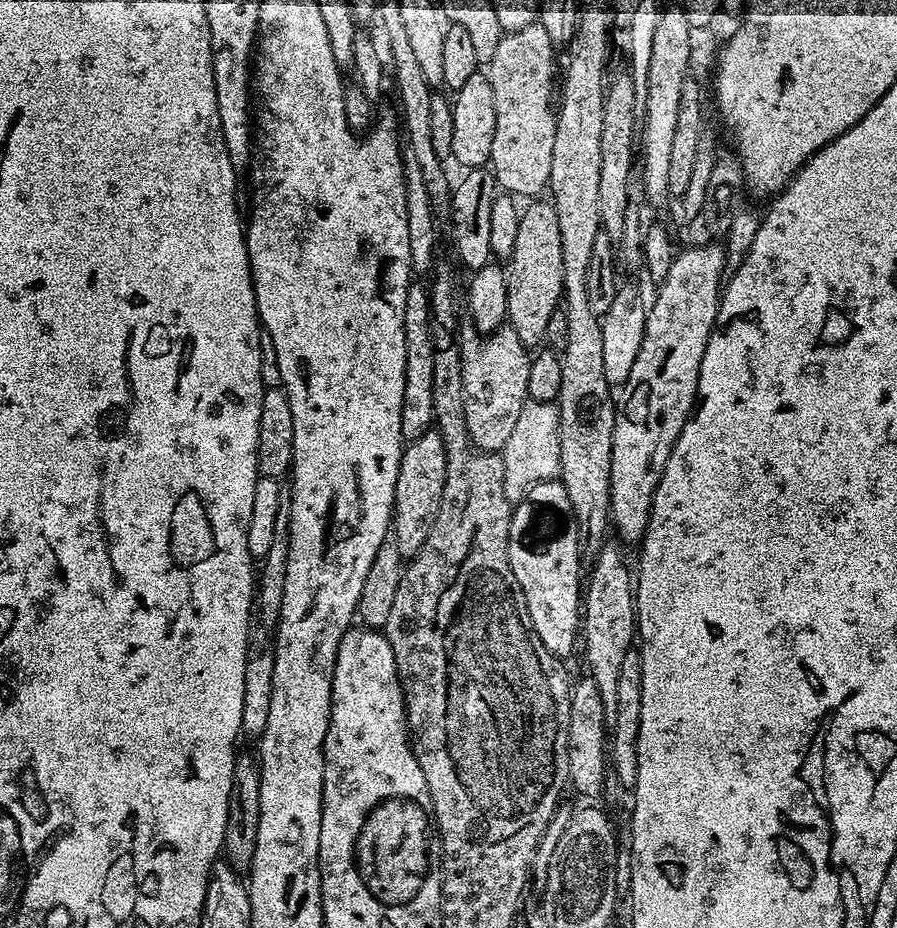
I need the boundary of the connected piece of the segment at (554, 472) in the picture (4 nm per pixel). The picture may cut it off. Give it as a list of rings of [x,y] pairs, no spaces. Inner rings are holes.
[[[531,401],[524,405],[522,415],[510,434],[503,450],[504,485],[506,498],[513,502],[523,500],[524,495],[538,482],[554,480],[560,474],[560,443],[558,426],[560,410],[555,403]]]

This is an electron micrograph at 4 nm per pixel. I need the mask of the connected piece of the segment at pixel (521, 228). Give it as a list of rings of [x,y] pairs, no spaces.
[[[532,202],[529,208],[525,207],[520,214],[520,221],[518,222],[518,239],[514,241],[514,254],[506,261],[506,275],[508,277],[508,319],[506,321],[507,327],[514,330],[514,334],[518,334],[518,338],[524,344],[535,346],[536,343],[541,343],[546,334],[546,326],[550,322],[550,314],[554,314],[554,310],[561,307],[562,297],[564,295],[564,283],[562,282],[562,233],[558,230],[558,214],[554,211],[551,203],[544,202],[544,204],[536,204],[540,202]]]

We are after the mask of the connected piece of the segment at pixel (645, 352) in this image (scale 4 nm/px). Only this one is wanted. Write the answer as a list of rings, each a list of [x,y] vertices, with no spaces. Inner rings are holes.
[[[700,242],[697,248],[677,251],[670,266],[670,274],[659,281],[656,297],[651,298],[645,322],[645,337],[641,349],[630,369],[629,378],[619,389],[614,418],[614,446],[610,462],[610,502],[612,503],[611,527],[621,536],[619,539],[639,542],[652,513],[654,490],[666,470],[670,450],[682,434],[682,426],[694,411],[698,397],[698,378],[702,366],[702,354],[706,354],[706,342],[717,327],[716,315],[720,309],[722,281],[726,276],[726,252],[716,242]]]

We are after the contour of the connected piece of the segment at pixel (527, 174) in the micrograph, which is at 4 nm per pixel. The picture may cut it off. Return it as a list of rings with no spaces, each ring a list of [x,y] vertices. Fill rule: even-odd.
[[[539,22],[526,26],[522,30],[514,30],[513,32],[505,32],[502,42],[498,42],[498,50],[494,54],[494,58],[486,65],[486,75],[490,86],[494,90],[494,114],[496,121],[494,122],[494,146],[492,147],[492,158],[490,161],[490,171],[496,178],[496,183],[505,193],[511,194],[513,197],[532,196],[528,198],[536,198],[541,191],[547,189],[548,179],[550,178],[550,157],[554,151],[554,130],[556,129],[556,112],[554,111],[554,84],[552,88],[552,71],[556,68],[556,51],[550,38],[550,34],[546,34],[546,30]]]

